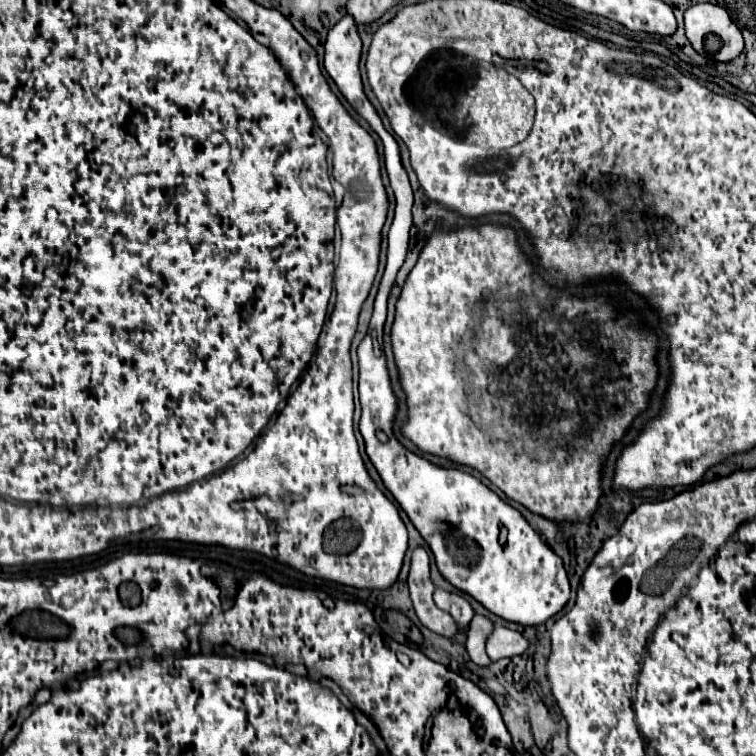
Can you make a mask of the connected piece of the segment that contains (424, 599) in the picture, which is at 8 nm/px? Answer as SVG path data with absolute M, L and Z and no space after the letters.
M422 547L416 548L411 557L411 566L408 575L410 598L413 599L415 613L433 633L447 638L453 638L457 632L456 622L449 613L441 611L433 603L433 585L430 579L430 558Z

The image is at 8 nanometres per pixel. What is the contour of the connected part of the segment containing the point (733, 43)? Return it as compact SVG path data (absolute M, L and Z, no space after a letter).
M697 3L685 11L685 33L699 55L715 61L733 61L743 51L743 37L739 27L731 21L729 13L723 7L713 3Z

